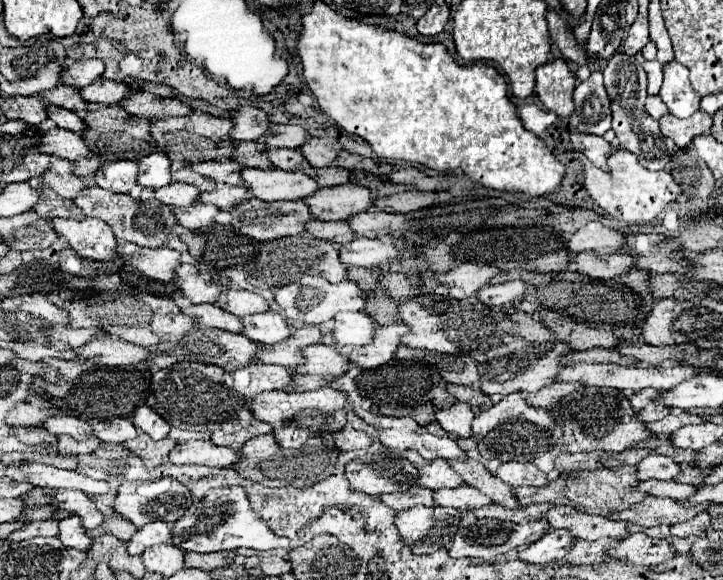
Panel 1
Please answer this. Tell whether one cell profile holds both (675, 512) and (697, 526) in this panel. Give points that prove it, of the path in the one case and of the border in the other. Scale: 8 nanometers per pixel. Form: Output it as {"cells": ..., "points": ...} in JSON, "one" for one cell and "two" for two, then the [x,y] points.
{"cells":"two","points":[[671,527],[674,524],[679,524],[691,520],[692,518],[695,518],[700,512],[708,511]]}

